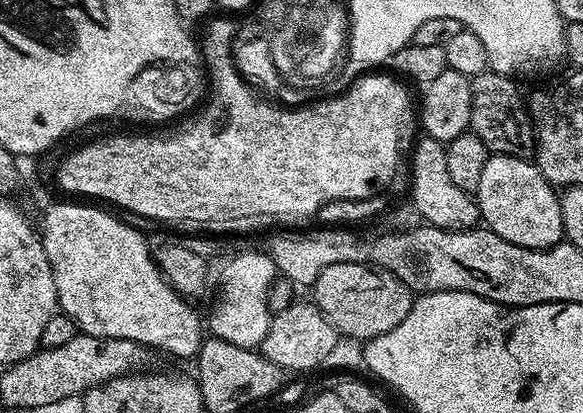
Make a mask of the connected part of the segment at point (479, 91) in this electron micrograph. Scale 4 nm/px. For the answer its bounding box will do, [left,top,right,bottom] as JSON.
[469,69,535,157]

